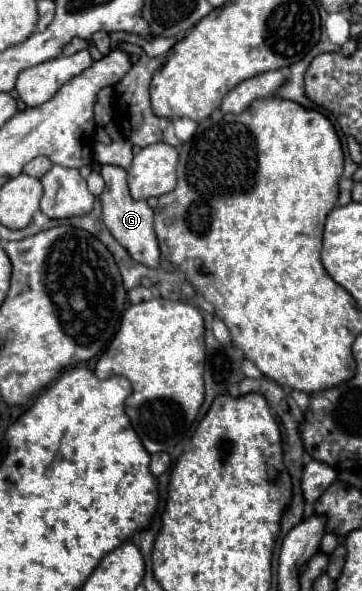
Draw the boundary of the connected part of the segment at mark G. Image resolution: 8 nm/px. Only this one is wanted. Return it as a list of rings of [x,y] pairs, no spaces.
[[[103,164],[101,176],[105,180],[105,190],[101,194],[101,206],[103,206],[103,222],[109,228],[109,232],[133,254],[133,258],[147,266],[159,266],[159,246],[153,232],[153,210],[147,204],[147,200],[135,200],[129,194],[127,188],[127,172],[121,166]]]

